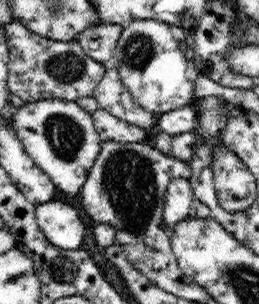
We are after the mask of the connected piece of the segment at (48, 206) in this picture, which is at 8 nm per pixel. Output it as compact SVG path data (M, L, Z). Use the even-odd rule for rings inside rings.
M48 201L36 205L35 216L43 235L62 250L79 250L83 247L85 225L79 211L63 201Z

